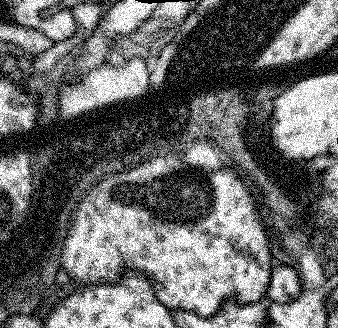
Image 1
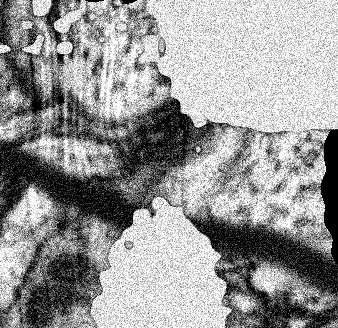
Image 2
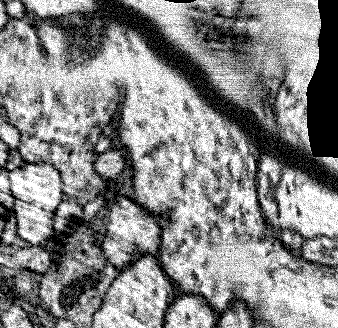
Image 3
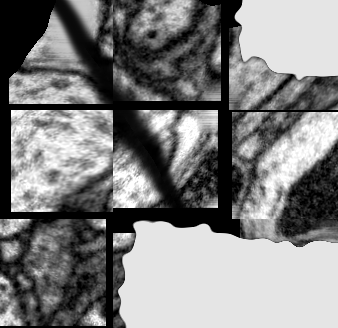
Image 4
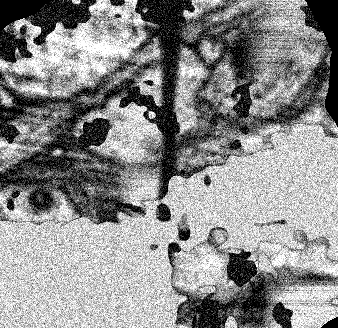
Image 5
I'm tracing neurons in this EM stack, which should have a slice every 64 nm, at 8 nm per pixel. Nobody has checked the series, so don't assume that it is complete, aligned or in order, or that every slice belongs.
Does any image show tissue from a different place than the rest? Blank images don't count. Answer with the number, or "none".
3

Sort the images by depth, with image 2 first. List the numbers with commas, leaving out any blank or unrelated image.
2, 1, 4, 5

